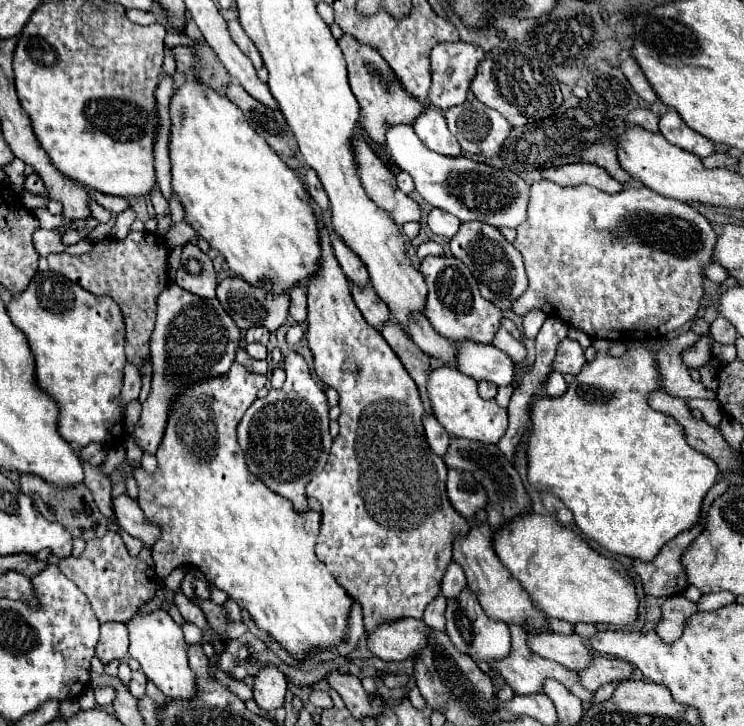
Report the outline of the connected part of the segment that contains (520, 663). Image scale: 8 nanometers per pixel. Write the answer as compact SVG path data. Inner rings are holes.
M510 626L510 634L512 634L512 654L510 654L510 658L502 658L500 662L496 662L496 664L494 664L494 670L508 682L508 686L514 690L514 694L538 694L538 692L544 690L544 680L554 678L554 680L558 680L560 684L564 684L572 694L576 694L576 696L584 702L584 706L588 706L588 702L592 700L592 692L586 690L586 688L580 684L578 674L576 674L574 670L568 670L568 668L564 668L562 664L556 664L556 662L552 662L552 660L546 660L546 658L534 654L534 652L528 648L528 644L526 644L528 634L526 634L520 626Z

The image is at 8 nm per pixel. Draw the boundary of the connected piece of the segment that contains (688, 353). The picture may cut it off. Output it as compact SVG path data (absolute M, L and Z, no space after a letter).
M702 336L690 350L686 348L682 352L682 360L688 368L700 368L712 354L712 338L710 336Z

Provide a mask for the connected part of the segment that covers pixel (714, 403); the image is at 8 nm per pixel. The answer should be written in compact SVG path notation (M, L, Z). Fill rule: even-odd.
M690 399L687 402L690 410L698 409L704 415L704 419L715 428L720 428L723 410L717 399Z

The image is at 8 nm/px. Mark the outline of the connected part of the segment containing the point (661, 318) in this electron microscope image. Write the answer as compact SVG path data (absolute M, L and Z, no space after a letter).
M550 180L534 182L530 188L530 204L528 204L528 220L524 226L518 226L518 236L514 240L514 246L522 252L528 272L528 290L514 302L512 312L524 316L532 308L540 308L548 312L548 316L556 316L558 320L572 324L578 330L584 330L590 338L604 338L614 342L636 342L636 340L648 340L648 338L662 338L668 332L680 328L688 320L694 318L700 300L704 296L704 268L712 264L712 252L716 246L718 232L716 228L690 204L664 198L662 194L650 190L648 186L626 186L616 194L606 194L592 186L576 186L576 188L562 188Z

